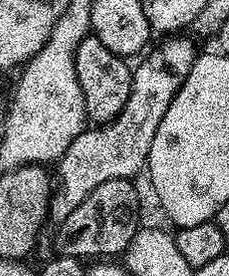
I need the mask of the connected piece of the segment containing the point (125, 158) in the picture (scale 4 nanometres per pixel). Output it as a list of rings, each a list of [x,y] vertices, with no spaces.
[[[176,34],[171,38],[163,39],[166,40],[163,44],[156,46],[154,44],[138,61],[143,60],[138,65],[136,63],[133,65],[132,86],[122,113],[107,124],[87,127],[86,131],[81,132],[74,139],[72,146],[64,150],[64,154],[56,162],[58,168],[56,191],[51,193],[48,213],[52,220],[61,222],[64,218],[68,218],[68,214],[72,214],[72,210],[76,210],[76,206],[80,206],[80,202],[84,202],[84,198],[88,198],[88,194],[96,190],[96,186],[101,186],[104,182],[112,182],[112,178],[129,180],[137,177],[138,171],[141,173],[145,169],[148,150],[152,150],[152,138],[156,138],[160,121],[163,120],[164,114],[168,114],[168,106],[172,106],[172,98],[176,98],[180,86],[184,86],[184,78],[188,78],[188,70],[192,70],[195,60],[200,55],[199,49],[194,49],[193,42],[185,40],[184,37],[185,35]]]

